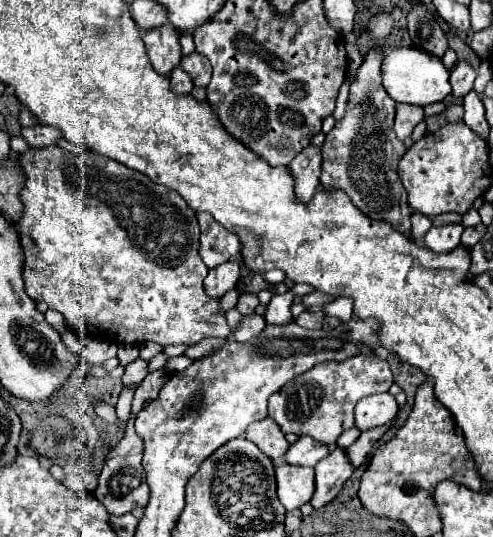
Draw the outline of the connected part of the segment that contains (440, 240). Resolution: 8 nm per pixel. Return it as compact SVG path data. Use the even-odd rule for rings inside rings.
M447 223L439 227L431 227L425 233L425 245L435 253L447 253L453 251L461 243L463 225L461 223Z

